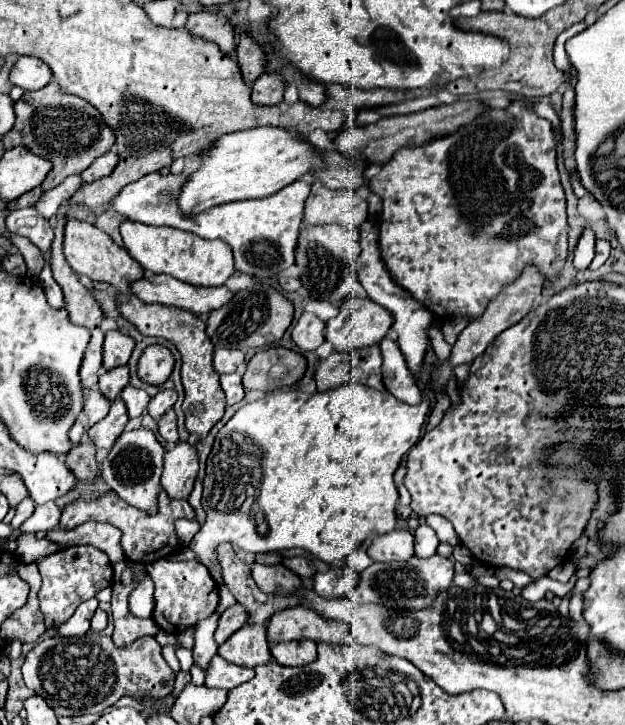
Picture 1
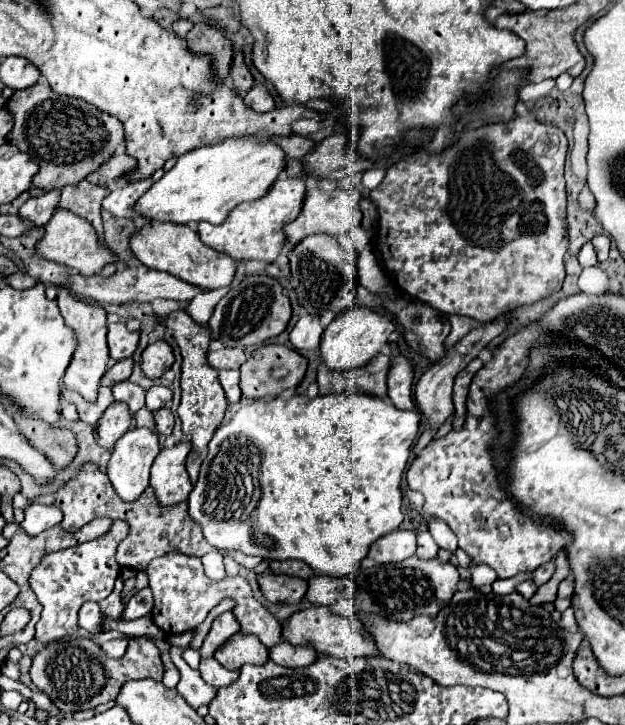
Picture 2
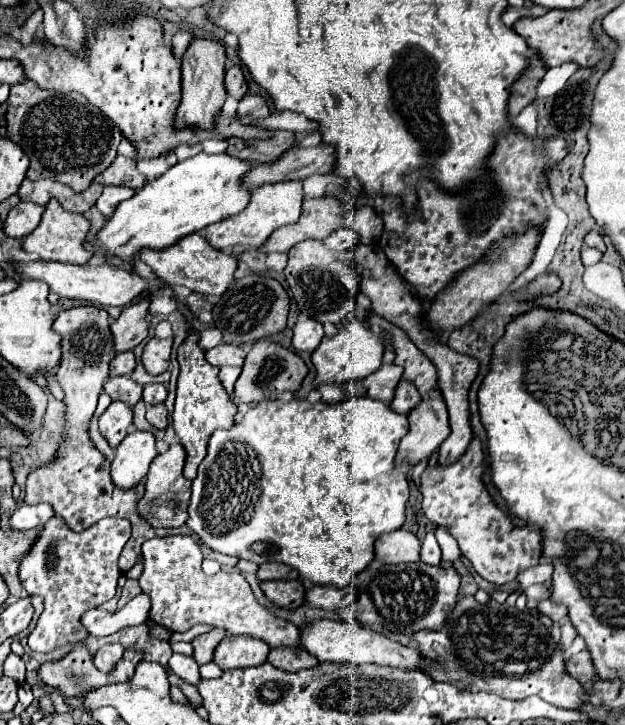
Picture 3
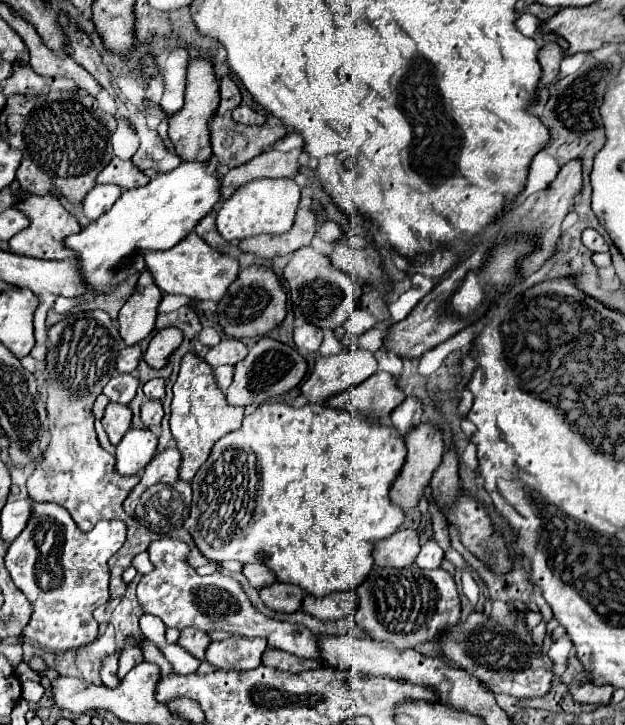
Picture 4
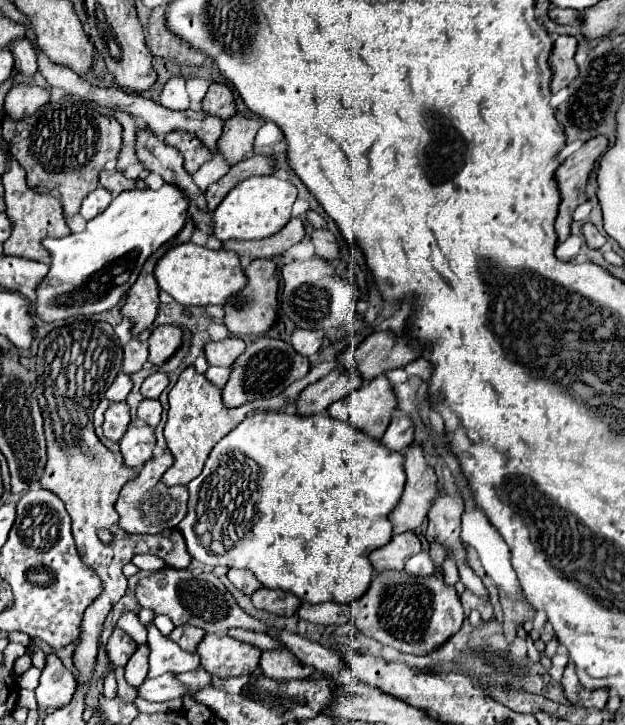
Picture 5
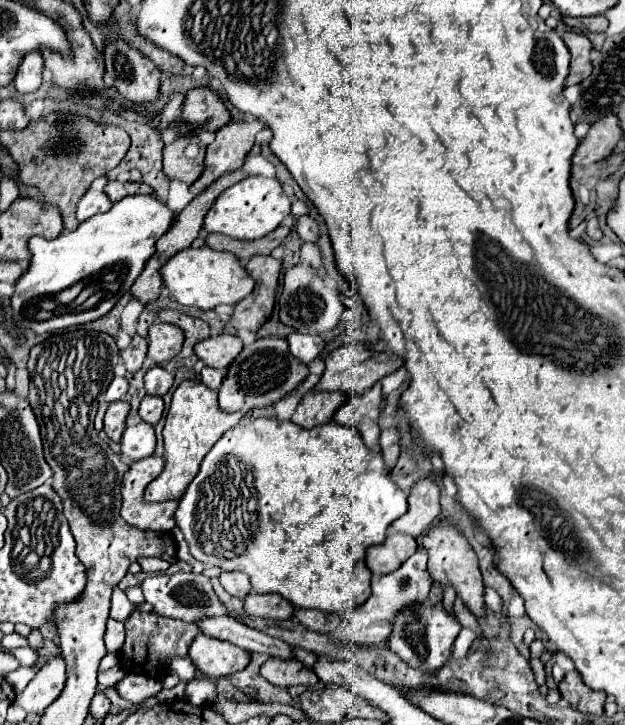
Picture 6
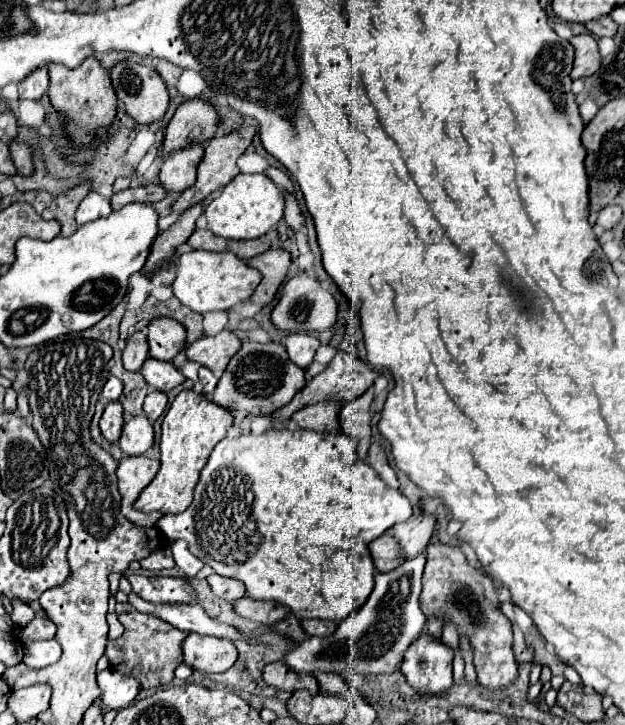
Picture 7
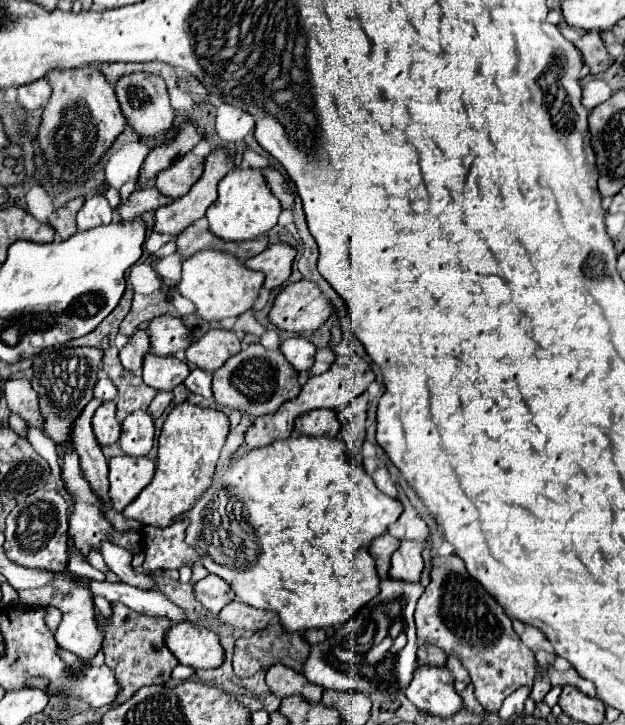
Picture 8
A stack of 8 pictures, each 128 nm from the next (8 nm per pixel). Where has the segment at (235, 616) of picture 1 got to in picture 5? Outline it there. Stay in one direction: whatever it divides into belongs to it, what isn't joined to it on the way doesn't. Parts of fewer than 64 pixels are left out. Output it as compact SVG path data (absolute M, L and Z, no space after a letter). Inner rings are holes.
M178 626L178 628L174 628L174 632L170 634L170 638L176 642L176 644L180 644L180 648L182 650L186 650L186 652L196 652L196 646L202 642L202 638L204 638L204 630L202 628L194 628L194 626Z

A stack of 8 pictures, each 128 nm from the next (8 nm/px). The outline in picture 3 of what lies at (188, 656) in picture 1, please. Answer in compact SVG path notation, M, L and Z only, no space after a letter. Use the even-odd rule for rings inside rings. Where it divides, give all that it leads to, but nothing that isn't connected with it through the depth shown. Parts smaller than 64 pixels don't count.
M172 654L170 658L170 668L172 672L182 678L184 682L192 684L192 686L198 686L198 680L200 680L200 672L198 672L198 664L194 658L188 658L188 656L182 656L182 654Z

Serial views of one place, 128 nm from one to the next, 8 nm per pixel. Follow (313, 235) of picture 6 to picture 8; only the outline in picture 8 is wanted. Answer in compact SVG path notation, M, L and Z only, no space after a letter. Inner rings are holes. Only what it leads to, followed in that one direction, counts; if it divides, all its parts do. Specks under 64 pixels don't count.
M266 168L266 170L262 170L262 174L266 176L266 182L268 182L272 194L280 200L282 208L284 208L284 210L292 210L292 206L294 206L294 196L292 196L292 188L288 186L286 178L284 178L278 170L274 170L274 168Z

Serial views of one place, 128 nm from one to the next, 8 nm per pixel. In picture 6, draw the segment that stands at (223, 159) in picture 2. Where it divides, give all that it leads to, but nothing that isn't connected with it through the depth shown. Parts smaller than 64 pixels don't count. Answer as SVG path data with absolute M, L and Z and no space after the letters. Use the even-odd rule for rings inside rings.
M126 196L120 202L114 202L114 206L104 212L88 218L72 232L62 232L54 240L46 238L30 238L28 248L32 252L32 260L28 270L22 274L22 278L16 282L16 292L10 300L12 308L12 326L22 332L56 332L72 326L80 326L92 320L98 320L106 312L110 312L116 302L130 290L138 274L142 272L148 258L156 252L156 240L170 230L170 226L176 220L176 212L170 210L164 202L160 202L156 196ZM80 280L100 280L100 302L84 312L66 312L52 316L48 320L36 318L36 304L42 298L52 298L58 292L70 288L72 284Z

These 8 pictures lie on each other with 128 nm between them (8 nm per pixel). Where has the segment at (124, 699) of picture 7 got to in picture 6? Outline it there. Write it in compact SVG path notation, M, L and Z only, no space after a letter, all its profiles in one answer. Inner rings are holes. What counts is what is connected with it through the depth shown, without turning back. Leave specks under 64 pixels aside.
M126 674L118 682L118 694L134 704L156 696L162 690L162 682L156 678L148 678L144 674Z

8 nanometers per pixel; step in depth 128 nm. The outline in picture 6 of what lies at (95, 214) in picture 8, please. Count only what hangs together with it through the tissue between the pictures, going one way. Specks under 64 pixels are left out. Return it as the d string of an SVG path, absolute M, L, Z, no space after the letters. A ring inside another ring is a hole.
M88 190L82 200L78 202L78 212L76 212L76 218L80 222L92 218L94 214L100 214L100 212L108 212L112 208L112 202L110 198L104 194L104 192L98 192L98 190Z

